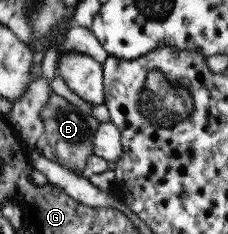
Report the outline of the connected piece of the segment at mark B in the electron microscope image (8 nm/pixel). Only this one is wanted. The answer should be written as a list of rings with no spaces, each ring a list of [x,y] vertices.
[[[49,91],[47,100],[43,106],[40,106],[38,115],[43,125],[42,136],[56,156],[55,162],[67,170],[81,172],[87,157],[92,154],[91,139],[99,122],[95,121],[89,113],[81,112],[76,106],[53,91]]]

